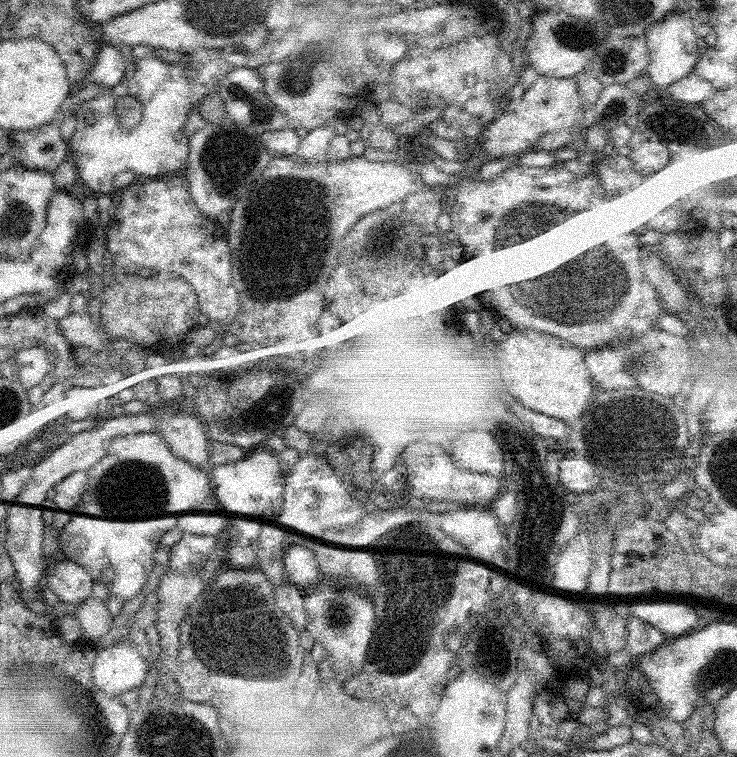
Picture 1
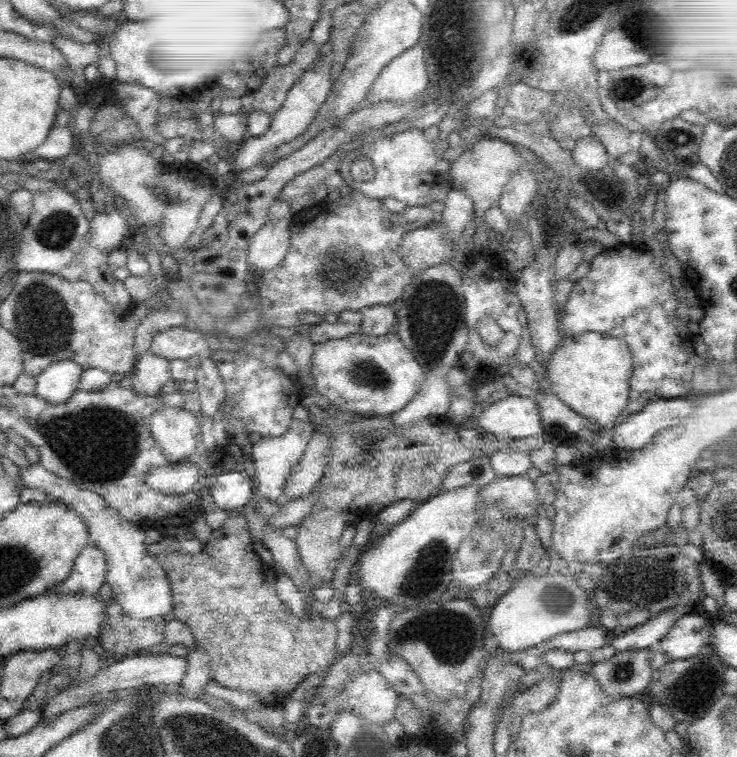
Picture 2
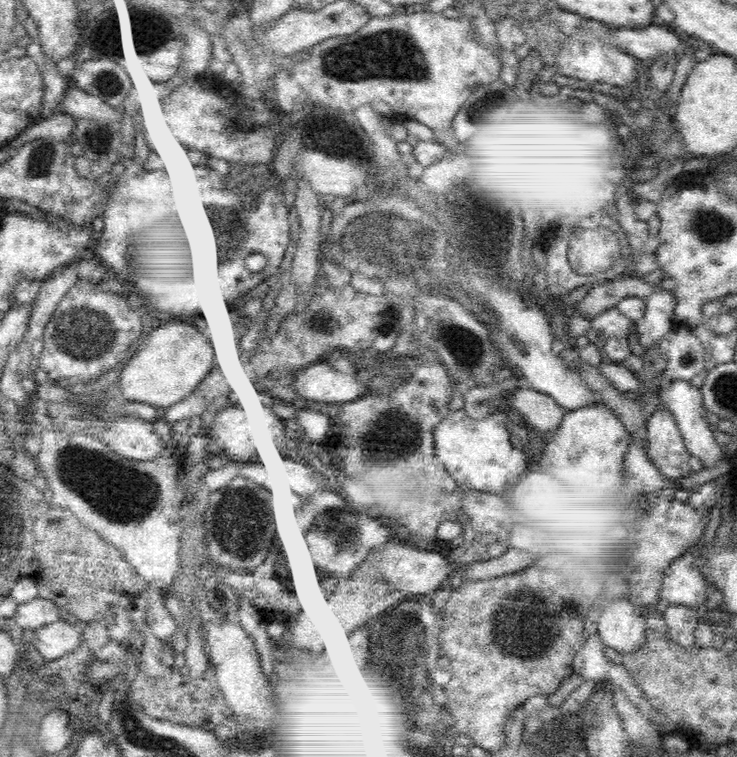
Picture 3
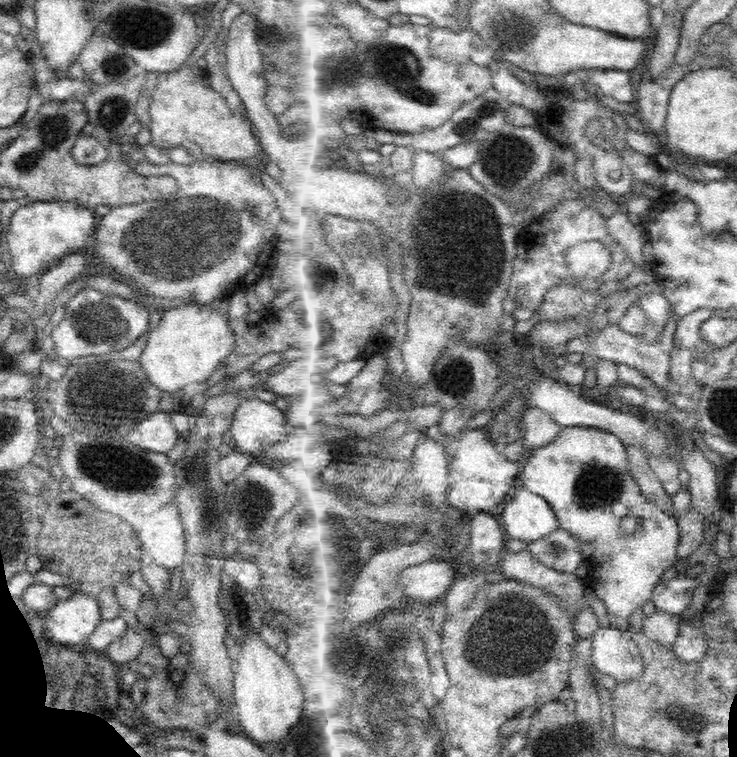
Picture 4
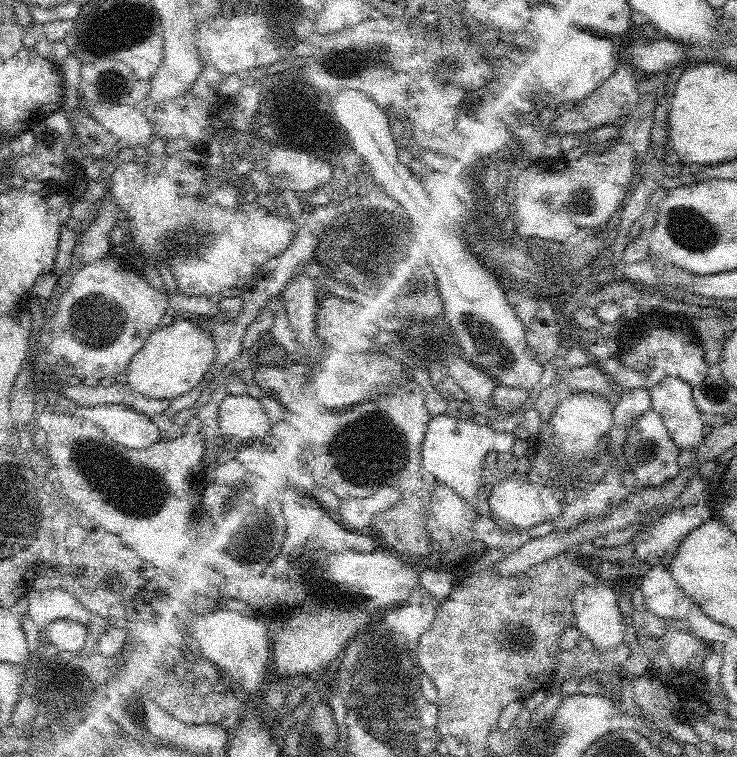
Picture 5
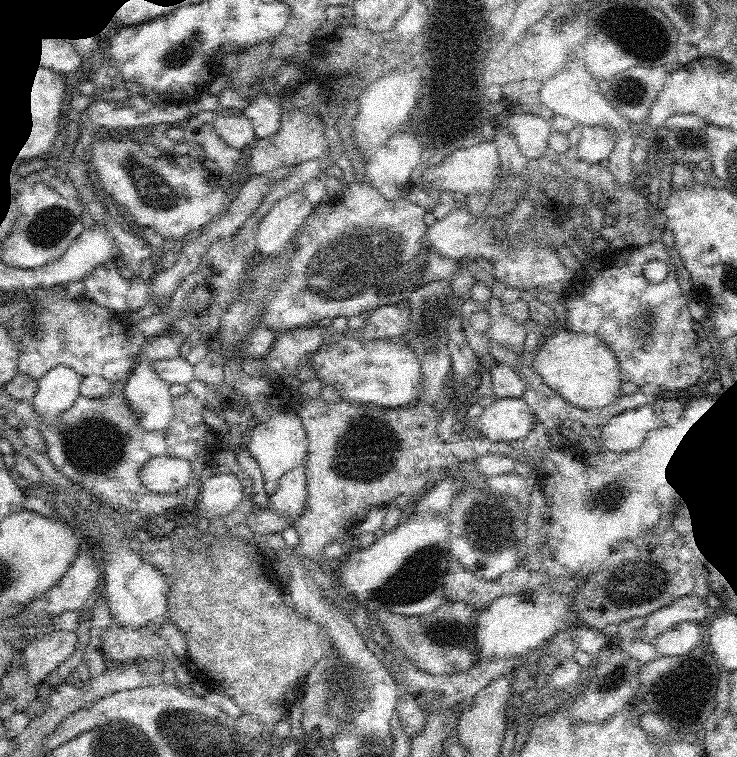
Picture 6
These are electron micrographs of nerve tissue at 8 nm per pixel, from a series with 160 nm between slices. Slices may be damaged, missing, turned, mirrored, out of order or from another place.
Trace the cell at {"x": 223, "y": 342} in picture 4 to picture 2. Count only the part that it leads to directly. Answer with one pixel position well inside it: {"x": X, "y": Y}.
{"x": 590, "y": 373}

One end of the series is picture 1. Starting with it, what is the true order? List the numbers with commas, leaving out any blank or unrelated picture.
1, 4, 3, 5, 6, 2

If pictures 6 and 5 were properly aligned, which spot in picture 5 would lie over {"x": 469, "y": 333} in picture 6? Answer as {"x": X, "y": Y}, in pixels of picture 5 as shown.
{"x": 271, "y": 328}

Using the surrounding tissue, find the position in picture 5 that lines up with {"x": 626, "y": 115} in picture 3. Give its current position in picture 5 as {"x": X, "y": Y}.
{"x": 613, "y": 123}

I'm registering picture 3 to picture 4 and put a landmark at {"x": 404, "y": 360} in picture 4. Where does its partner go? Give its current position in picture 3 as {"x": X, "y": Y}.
{"x": 420, "y": 345}

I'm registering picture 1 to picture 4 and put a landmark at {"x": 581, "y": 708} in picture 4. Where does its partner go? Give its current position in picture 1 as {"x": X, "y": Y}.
{"x": 162, "y": 711}

